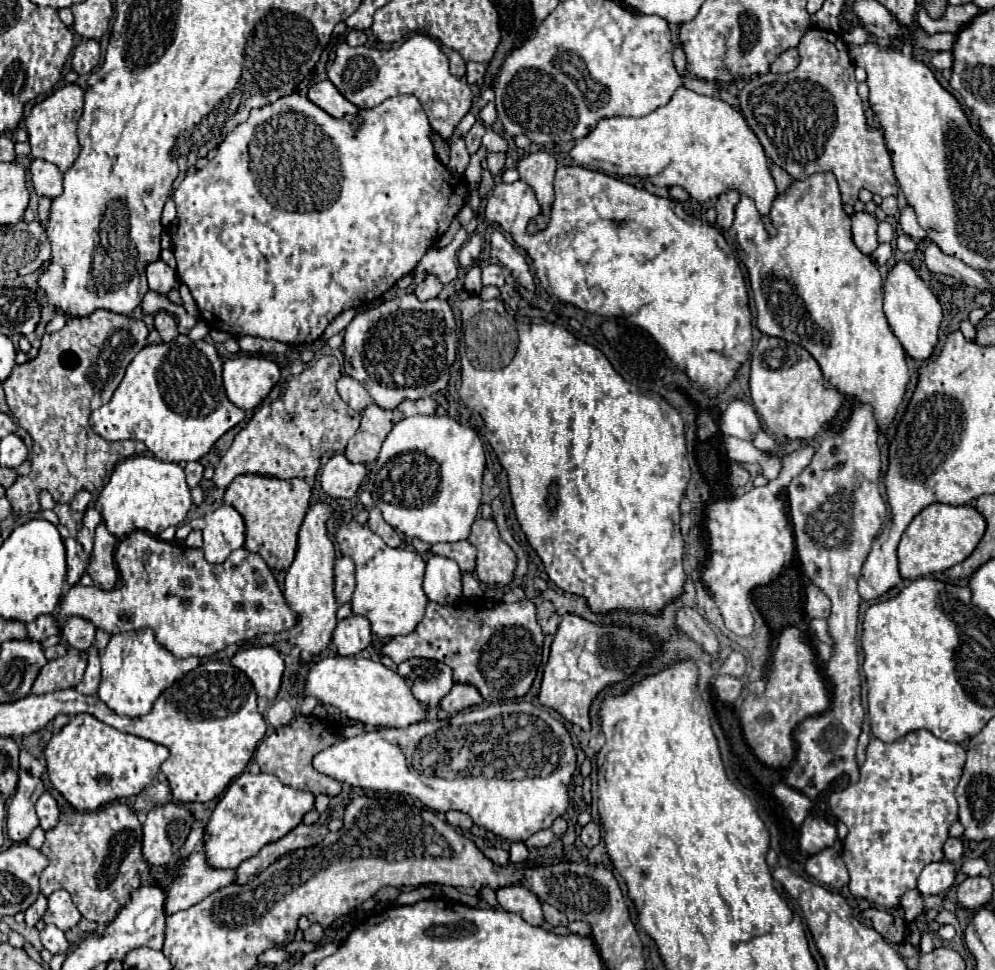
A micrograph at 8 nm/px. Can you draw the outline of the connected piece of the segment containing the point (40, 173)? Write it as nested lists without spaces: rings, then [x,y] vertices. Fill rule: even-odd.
[[[43,160],[31,162],[31,182],[39,198],[55,200],[63,194],[63,174],[57,170],[57,166],[49,162]]]

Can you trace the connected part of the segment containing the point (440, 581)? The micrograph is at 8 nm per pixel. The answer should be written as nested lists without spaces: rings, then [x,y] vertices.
[[[433,554],[427,560],[423,590],[429,600],[449,604],[461,602],[461,570],[451,558]]]

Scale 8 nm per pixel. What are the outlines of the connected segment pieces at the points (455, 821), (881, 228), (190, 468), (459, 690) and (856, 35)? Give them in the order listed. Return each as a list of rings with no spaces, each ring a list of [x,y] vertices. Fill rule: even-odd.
[[[447,812],[445,814],[447,816],[447,822],[449,824],[453,824],[453,826],[457,826],[457,828],[461,828],[461,830],[469,830],[471,826],[473,826],[473,820],[467,816],[467,814],[463,814],[463,812]]]
[[[880,221],[878,224],[877,235],[879,243],[890,243],[894,237],[894,229],[890,223]]]
[[[189,462],[185,466],[185,476],[187,476],[187,486],[195,488],[203,478],[203,466],[199,462]]]
[[[455,684],[451,688],[451,692],[441,700],[441,708],[449,714],[455,714],[455,712],[461,712],[465,708],[471,708],[471,706],[481,706],[483,704],[483,698],[479,694],[479,690],[475,686],[469,686],[469,684]]]
[[[855,26],[853,30],[849,30],[849,32],[845,32],[845,34],[843,34],[843,40],[845,40],[847,44],[863,46],[863,44],[869,40],[869,34],[867,34],[861,26]]]

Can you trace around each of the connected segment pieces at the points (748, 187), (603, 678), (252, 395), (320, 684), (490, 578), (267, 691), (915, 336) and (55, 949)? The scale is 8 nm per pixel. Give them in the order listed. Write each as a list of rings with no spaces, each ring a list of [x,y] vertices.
[[[679,88],[669,104],[647,116],[615,116],[601,120],[575,144],[571,158],[585,168],[603,170],[611,176],[637,176],[665,188],[681,186],[697,202],[717,200],[721,194],[737,190],[741,196],[749,196],[755,202],[769,236],[777,234],[769,218],[777,198],[769,158],[753,130],[749,130],[745,118],[741,118],[741,112],[719,98]]]
[[[565,614],[557,634],[553,636],[549,662],[543,670],[539,702],[587,732],[591,728],[589,706],[593,698],[605,686],[625,680],[629,674],[633,674],[639,662],[647,656],[653,656],[653,644],[643,634],[617,626],[597,626],[581,620],[579,616]]]
[[[229,358],[223,364],[225,392],[241,410],[257,408],[279,380],[279,366],[265,358]]]
[[[325,656],[313,664],[307,674],[305,694],[315,696],[323,704],[335,706],[349,720],[375,728],[407,728],[425,720],[429,708],[413,698],[405,678],[385,668],[381,662],[373,662],[361,656]]]
[[[477,518],[471,526],[469,540],[477,548],[475,562],[477,578],[489,586],[509,584],[513,580],[517,558],[511,546],[501,540],[495,522],[487,518]]]
[[[273,646],[241,648],[229,662],[247,674],[257,690],[257,696],[269,700],[277,696],[285,664]]]
[[[897,262],[895,268],[887,274],[883,312],[887,316],[893,334],[899,338],[901,346],[913,360],[923,362],[933,354],[939,342],[939,324],[943,322],[943,312],[939,300],[933,296],[929,286],[917,276],[911,264]]]
[[[47,924],[43,930],[41,930],[41,944],[51,952],[51,954],[59,954],[59,952],[65,952],[69,942],[65,940],[63,932],[53,926],[53,924]]]

